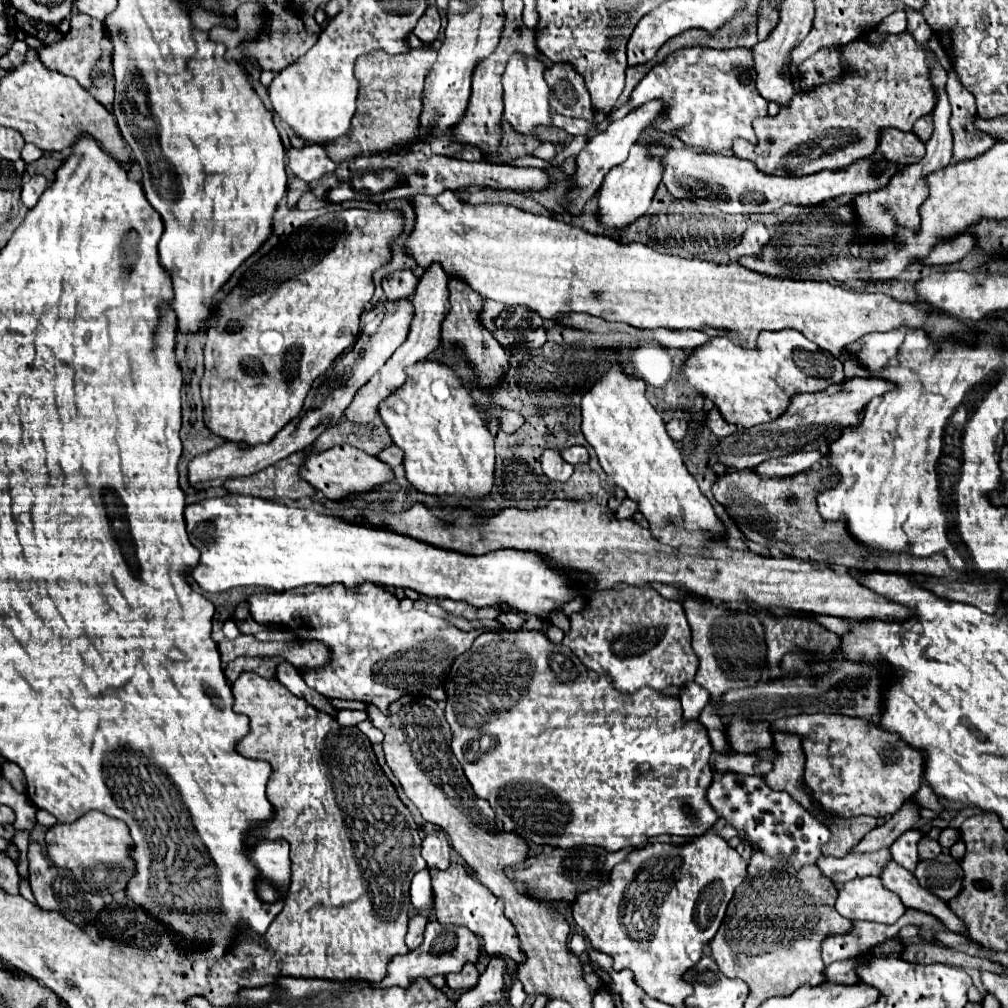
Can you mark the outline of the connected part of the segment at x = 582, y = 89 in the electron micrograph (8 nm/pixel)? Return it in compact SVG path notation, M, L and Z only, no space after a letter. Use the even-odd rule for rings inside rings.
M552 63L544 71L544 79L550 85L550 109L566 115L592 121L592 103L584 77L570 63Z

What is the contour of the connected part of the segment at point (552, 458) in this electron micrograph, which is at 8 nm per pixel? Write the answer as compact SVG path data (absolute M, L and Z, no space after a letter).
M546 449L542 453L542 471L552 481L566 481L572 475L574 465L566 463L558 449Z

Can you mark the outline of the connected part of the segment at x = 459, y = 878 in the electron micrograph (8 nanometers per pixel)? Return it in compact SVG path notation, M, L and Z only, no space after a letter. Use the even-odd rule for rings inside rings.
M450 863L446 871L430 867L432 887L434 887L434 907L436 919L444 925L458 925L470 929L482 943L482 949L488 955L502 955L512 959L514 963L524 961L524 953L520 949L520 939L514 929L514 923L504 915L502 901L482 883L478 883L464 865Z

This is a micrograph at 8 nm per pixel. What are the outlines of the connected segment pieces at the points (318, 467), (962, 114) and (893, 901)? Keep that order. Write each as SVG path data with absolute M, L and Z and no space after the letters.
M336 445L332 449L326 451L312 451L306 453L304 463L300 467L300 477L304 481L308 481L314 489L322 491L328 499L340 499L346 493L354 493L354 491L370 491L374 489L378 483L386 483L392 479L392 469L378 461L376 457L352 447L352 445Z
M954 71L948 75L946 91L952 105L950 127L954 133L954 161L964 161L970 157L978 157L980 153L986 153L986 149L990 149L996 143L996 139L990 137L988 133L974 129L972 125L972 119L976 115L974 95L966 87L962 87Z
M860 877L848 881L838 889L836 911L846 919L864 919L878 923L894 923L902 913L904 905L896 893L882 887L878 877Z

